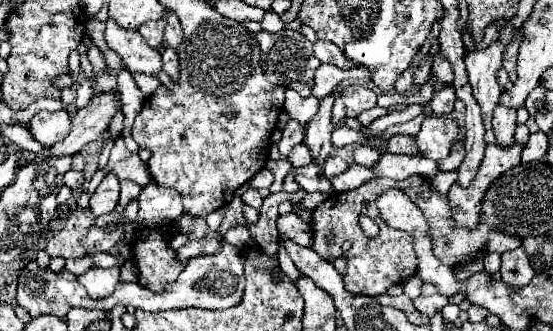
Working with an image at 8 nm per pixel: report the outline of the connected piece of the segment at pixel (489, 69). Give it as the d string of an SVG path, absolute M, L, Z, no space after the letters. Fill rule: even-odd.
M514 27L502 29L502 39L498 43L492 43L484 51L474 51L466 55L466 69L468 69L468 77L472 85L472 95L482 109L482 121L486 127L486 135L484 135L486 143L494 143L494 131L492 131L490 121L502 93L502 87L496 81L496 71L502 67L502 51L506 49L514 33L516 33Z

